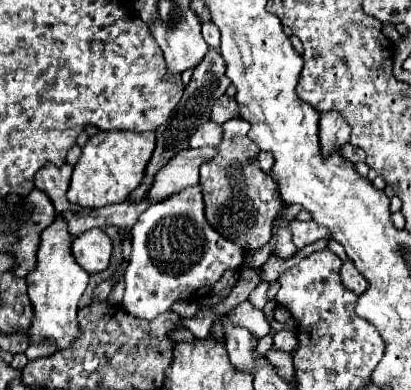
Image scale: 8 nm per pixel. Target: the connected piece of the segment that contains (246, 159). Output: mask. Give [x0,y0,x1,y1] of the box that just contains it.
[199,118,283,250]

